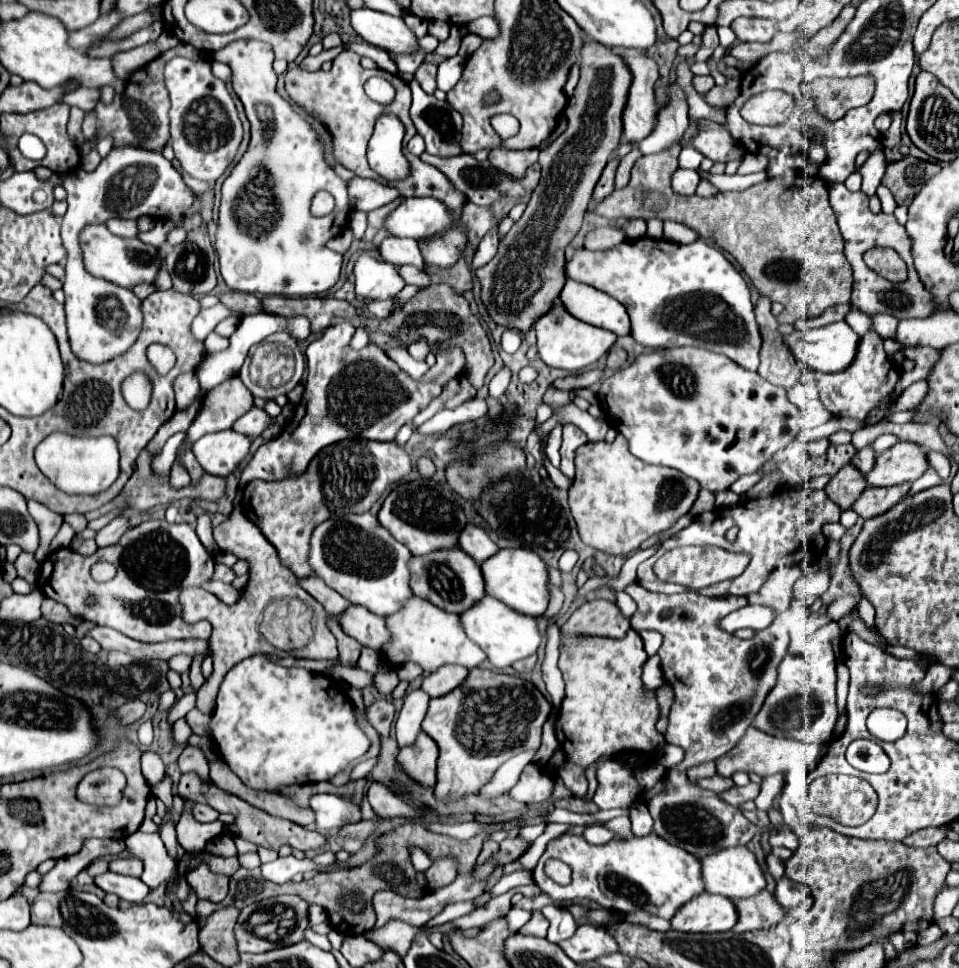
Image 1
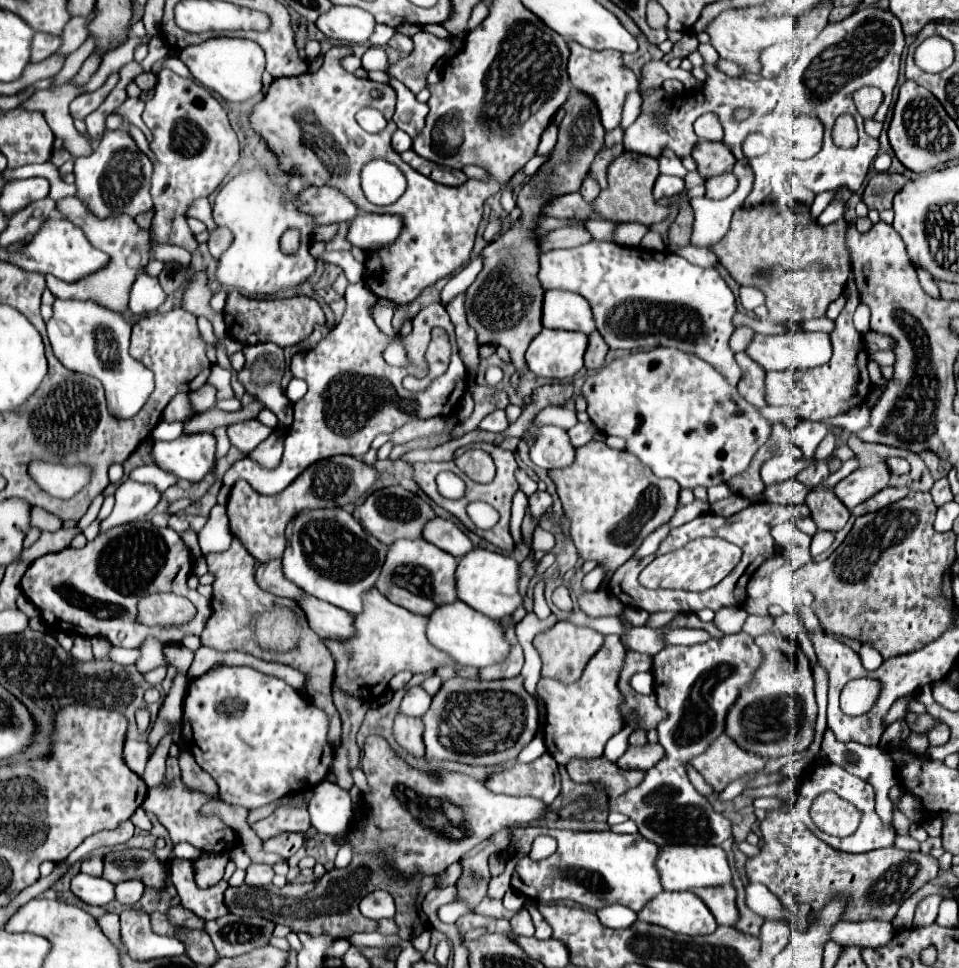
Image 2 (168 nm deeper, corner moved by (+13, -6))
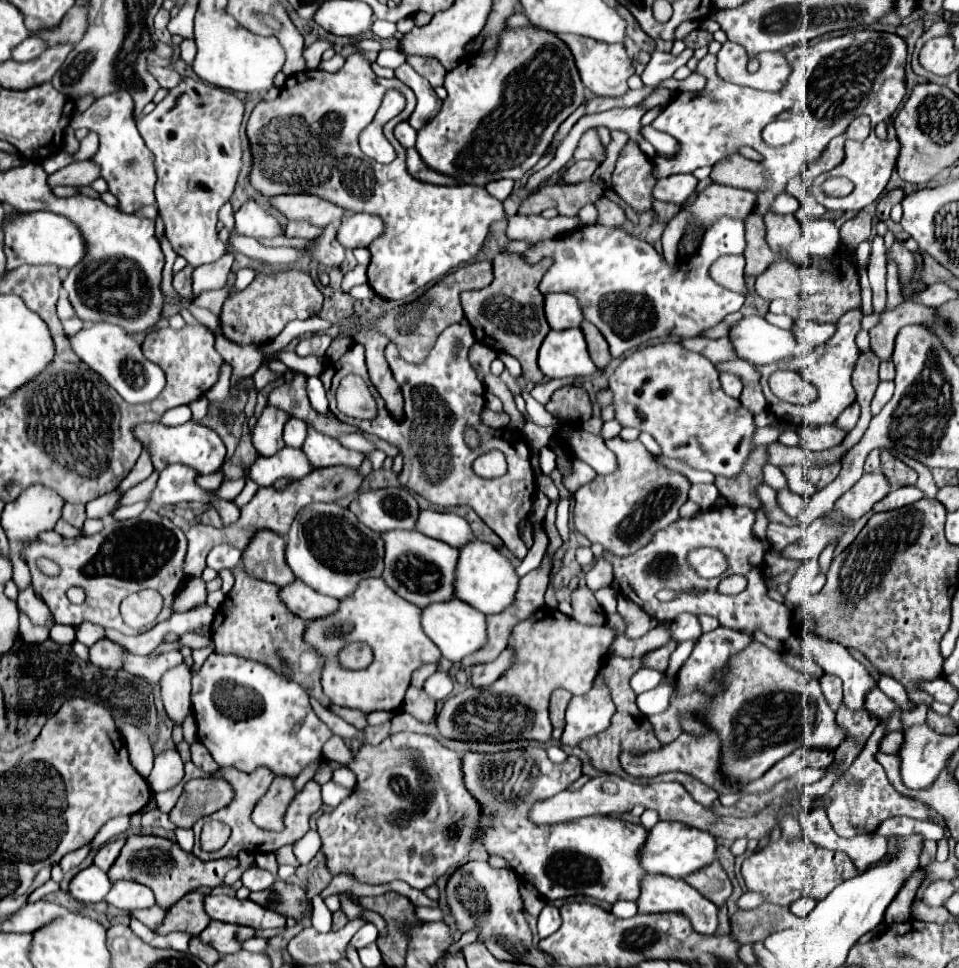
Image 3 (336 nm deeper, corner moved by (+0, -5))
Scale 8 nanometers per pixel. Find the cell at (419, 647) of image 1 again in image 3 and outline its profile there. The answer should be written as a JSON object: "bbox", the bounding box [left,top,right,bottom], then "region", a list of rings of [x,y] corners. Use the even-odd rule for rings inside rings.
{"bbox":[305,578,441,712],"region":[[[383,578],[359,582],[353,598],[341,600],[339,612],[307,624],[305,640],[325,656],[321,676],[323,692],[337,706],[359,708],[363,712],[397,710],[403,702],[411,674],[423,664],[439,664],[441,652],[421,626],[421,608],[395,594]],[[341,642],[367,642],[373,648],[373,662],[365,670],[337,668],[337,646]]]}

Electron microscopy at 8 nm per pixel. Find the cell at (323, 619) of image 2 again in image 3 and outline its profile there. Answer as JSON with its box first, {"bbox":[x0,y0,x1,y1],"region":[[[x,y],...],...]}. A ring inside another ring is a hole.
{"bbox":[281,580,339,622],"region":[[[295,580],[287,588],[281,588],[281,600],[293,614],[301,616],[305,622],[327,618],[335,614],[335,610],[339,610],[339,600],[307,588],[301,580]]]}

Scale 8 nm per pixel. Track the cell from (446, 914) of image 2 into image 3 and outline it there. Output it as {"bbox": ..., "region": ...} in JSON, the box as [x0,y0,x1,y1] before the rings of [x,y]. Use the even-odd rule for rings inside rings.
{"bbox":[417,908,443,922],"region":[[[417,908],[417,918],[431,922],[431,920],[443,920],[443,912],[439,908]]]}

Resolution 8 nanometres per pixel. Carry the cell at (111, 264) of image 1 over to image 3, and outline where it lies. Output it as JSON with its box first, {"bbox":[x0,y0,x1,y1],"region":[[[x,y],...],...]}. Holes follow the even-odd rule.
{"bbox":[3,210,87,270],"region":[[[39,210],[39,212],[21,214],[15,222],[5,224],[3,232],[5,232],[7,270],[13,270],[13,268],[23,266],[23,264],[53,264],[53,266],[71,270],[87,254],[85,238],[77,230],[77,226],[55,212]]]}

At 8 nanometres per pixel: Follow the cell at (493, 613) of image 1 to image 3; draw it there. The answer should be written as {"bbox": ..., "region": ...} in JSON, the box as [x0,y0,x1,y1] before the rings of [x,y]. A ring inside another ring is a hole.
{"bbox":[423,598,487,662],"region":[[[451,598],[447,602],[435,602],[427,606],[423,610],[423,630],[441,650],[441,654],[451,662],[461,662],[465,656],[481,650],[487,644],[485,614],[459,598]]]}

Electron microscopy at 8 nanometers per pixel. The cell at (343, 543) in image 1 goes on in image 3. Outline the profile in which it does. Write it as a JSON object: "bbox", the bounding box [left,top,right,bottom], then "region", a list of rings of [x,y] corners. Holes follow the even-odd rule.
{"bbox":[285,502,383,600],"region":[[[313,502],[295,518],[289,534],[285,560],[293,574],[313,590],[343,600],[351,598],[361,580],[383,576],[383,538],[363,526],[349,508]]]}

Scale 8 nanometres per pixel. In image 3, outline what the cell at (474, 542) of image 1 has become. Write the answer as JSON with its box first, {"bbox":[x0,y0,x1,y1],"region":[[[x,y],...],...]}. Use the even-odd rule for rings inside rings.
{"bbox":[417,510,473,548],"region":[[[421,510],[417,520],[417,532],[441,540],[453,548],[463,548],[473,540],[473,532],[465,518],[457,514],[447,512],[433,512],[433,510]]]}

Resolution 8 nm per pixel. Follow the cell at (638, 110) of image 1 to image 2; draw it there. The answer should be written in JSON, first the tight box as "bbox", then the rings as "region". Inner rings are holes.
{"bbox":[568,41,638,131],"region":[[[576,41],[568,43],[570,47],[570,59],[568,59],[568,75],[576,91],[590,95],[590,99],[596,103],[600,111],[600,119],[606,131],[612,131],[614,127],[620,125],[622,117],[622,107],[628,91],[638,89],[638,77],[622,63],[622,53],[620,51],[592,51],[582,47]]]}

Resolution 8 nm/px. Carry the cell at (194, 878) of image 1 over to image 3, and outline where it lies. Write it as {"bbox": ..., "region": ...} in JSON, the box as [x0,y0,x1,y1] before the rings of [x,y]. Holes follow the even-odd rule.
{"bbox":[157,892,211,936],"region":[[[189,892],[173,908],[167,910],[167,918],[163,926],[157,928],[157,932],[187,932],[191,936],[199,936],[209,922],[211,918],[203,910],[203,896],[197,892]]]}

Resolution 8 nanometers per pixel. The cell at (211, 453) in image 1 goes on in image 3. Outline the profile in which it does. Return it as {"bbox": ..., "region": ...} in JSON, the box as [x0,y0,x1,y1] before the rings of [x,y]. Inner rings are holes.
{"bbox":[135,420,225,474],"region":[[[193,420],[181,424],[181,426],[163,426],[163,424],[139,424],[135,428],[137,438],[151,450],[151,460],[155,470],[163,470],[169,464],[185,464],[191,466],[199,474],[211,474],[217,472],[223,466],[225,460],[225,444],[219,438],[219,434],[203,424],[197,424]]]}

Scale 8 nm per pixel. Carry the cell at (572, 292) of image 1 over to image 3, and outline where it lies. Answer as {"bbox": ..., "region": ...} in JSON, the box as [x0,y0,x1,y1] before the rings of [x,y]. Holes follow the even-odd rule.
{"bbox":[545,294,585,330],"region":[[[547,294],[545,316],[553,330],[579,328],[581,322],[585,320],[577,298],[571,298],[571,294]]]}

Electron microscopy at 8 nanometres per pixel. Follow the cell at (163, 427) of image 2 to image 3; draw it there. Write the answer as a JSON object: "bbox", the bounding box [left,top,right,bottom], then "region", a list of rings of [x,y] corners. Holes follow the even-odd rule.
{"bbox":[189,396,209,422],"region":[[[201,396],[201,398],[197,398],[195,402],[191,402],[191,404],[189,404],[189,408],[193,410],[193,420],[195,420],[195,422],[199,422],[199,420],[203,420],[203,418],[205,418],[205,414],[207,414],[209,400],[207,400],[205,396]]]}

